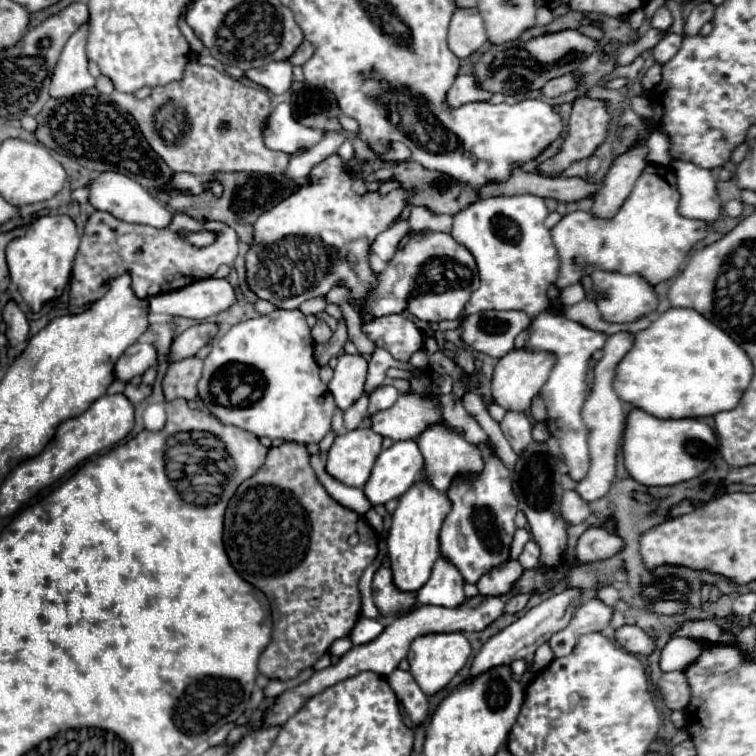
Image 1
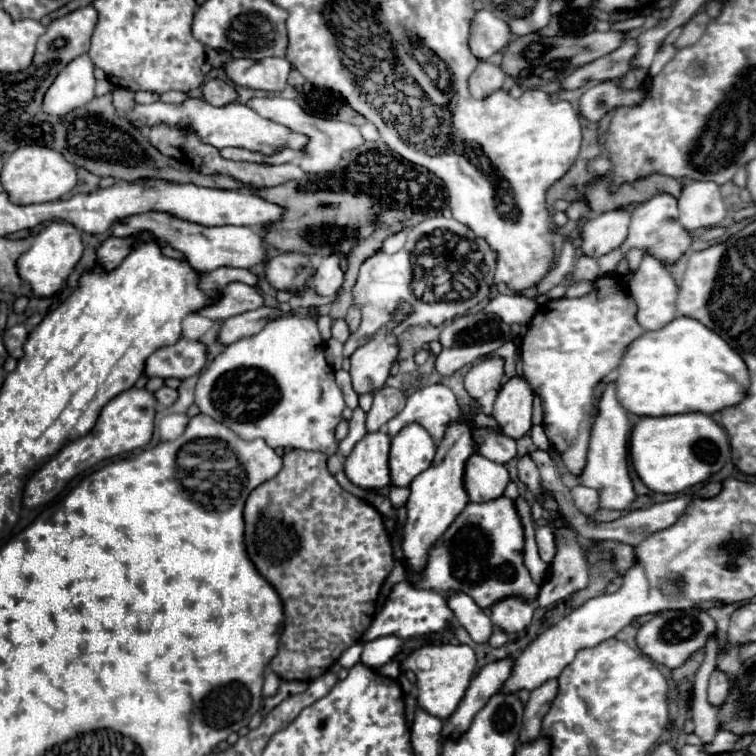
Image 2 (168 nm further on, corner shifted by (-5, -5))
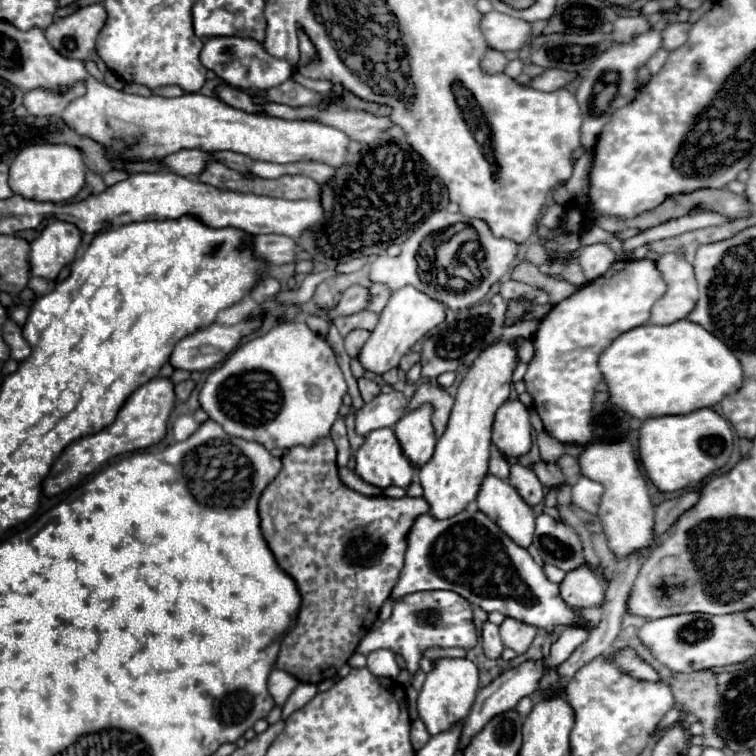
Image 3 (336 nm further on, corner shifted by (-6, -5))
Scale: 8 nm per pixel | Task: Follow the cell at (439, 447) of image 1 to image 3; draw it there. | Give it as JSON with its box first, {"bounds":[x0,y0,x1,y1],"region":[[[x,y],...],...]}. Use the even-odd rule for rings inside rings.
{"bounds":[476,475,536,549],"region":[[[488,475],[480,487],[476,505],[492,521],[496,521],[500,529],[512,541],[516,541],[516,545],[524,549],[532,545],[536,521],[534,509],[522,501],[522,497],[508,481]]]}

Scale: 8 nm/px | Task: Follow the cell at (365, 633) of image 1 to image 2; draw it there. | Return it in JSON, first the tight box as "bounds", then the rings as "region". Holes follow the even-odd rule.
{"bounds":[361,637,403,667],"region":[[[377,637],[375,641],[367,641],[363,647],[361,663],[367,667],[381,667],[393,659],[403,647],[399,637]]]}

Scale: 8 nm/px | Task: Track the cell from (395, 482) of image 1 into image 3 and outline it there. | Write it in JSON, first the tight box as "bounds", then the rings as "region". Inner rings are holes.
{"bounds":[394,403,436,467],"region":[[[424,403],[410,413],[406,413],[394,427],[394,433],[406,453],[406,457],[422,467],[430,461],[436,445],[436,435],[432,427],[432,413],[434,407],[430,403]]]}

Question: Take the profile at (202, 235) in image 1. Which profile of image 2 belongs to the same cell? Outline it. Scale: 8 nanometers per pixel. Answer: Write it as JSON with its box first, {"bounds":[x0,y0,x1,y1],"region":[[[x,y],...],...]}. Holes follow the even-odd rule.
{"bounds":[111,213,265,273],"region":[[[137,213],[135,217],[127,217],[127,221],[117,221],[111,227],[111,236],[129,237],[131,233],[139,233],[139,231],[149,231],[159,241],[171,245],[173,249],[183,251],[189,265],[197,273],[209,273],[217,267],[251,269],[253,265],[265,261],[263,235],[259,229],[251,229],[251,227],[235,227],[235,225],[205,227],[205,225],[191,225],[191,221],[175,221],[175,217],[167,217],[167,213]]]}

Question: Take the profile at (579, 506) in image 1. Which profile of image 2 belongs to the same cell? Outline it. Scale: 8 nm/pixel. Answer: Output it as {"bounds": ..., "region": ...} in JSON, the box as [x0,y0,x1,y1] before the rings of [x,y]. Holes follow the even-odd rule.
{"bounds":[571,485,599,517],"region":[[[577,485],[577,487],[571,489],[571,497],[573,497],[575,507],[587,517],[593,517],[593,513],[599,509],[599,497],[597,497],[595,489]]]}

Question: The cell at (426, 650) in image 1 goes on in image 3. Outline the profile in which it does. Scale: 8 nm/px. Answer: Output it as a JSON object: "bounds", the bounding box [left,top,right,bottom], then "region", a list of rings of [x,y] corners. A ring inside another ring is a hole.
{"bounds":[418,659,478,737],"region":[[[436,659],[434,669],[426,675],[424,687],[418,695],[418,715],[428,733],[434,737],[452,729],[458,721],[464,721],[472,709],[478,687],[478,669],[470,659]]]}

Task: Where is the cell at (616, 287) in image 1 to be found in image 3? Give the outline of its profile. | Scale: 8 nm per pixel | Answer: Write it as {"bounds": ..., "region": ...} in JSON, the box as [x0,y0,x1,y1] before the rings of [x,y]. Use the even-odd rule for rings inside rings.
{"bounds":[650,253,698,325],"region":[[[666,253],[656,263],[668,283],[668,291],[652,307],[650,323],[670,325],[680,319],[686,319],[688,313],[696,307],[698,285],[692,263],[688,263],[682,255]]]}

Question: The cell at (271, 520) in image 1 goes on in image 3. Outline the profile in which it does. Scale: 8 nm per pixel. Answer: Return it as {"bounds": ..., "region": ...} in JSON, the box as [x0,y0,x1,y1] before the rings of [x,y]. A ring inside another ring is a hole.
{"bounds":[258,437,430,683],"region":[[[322,437],[310,447],[292,447],[288,455],[282,457],[282,471],[264,489],[258,505],[264,539],[278,559],[278,565],[296,579],[302,595],[298,623],[282,639],[276,669],[288,671],[304,683],[320,683],[334,677],[340,671],[336,665],[342,667],[356,651],[360,639],[378,619],[382,603],[390,597],[390,591],[398,581],[412,521],[430,511],[428,501],[422,497],[366,497],[346,487],[338,477],[336,453],[336,445],[330,437]]]}

